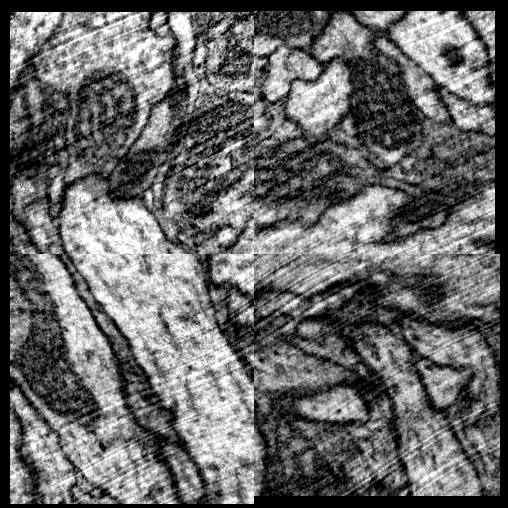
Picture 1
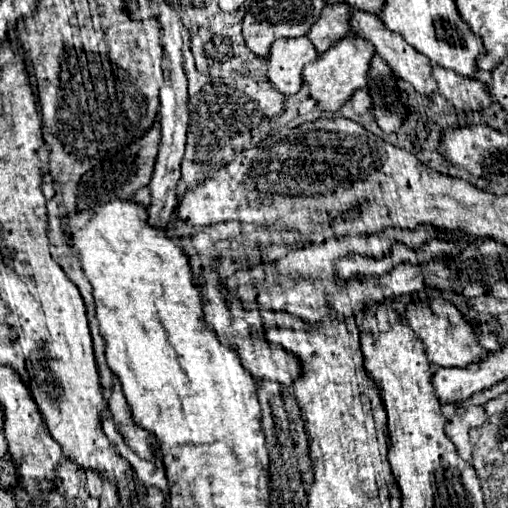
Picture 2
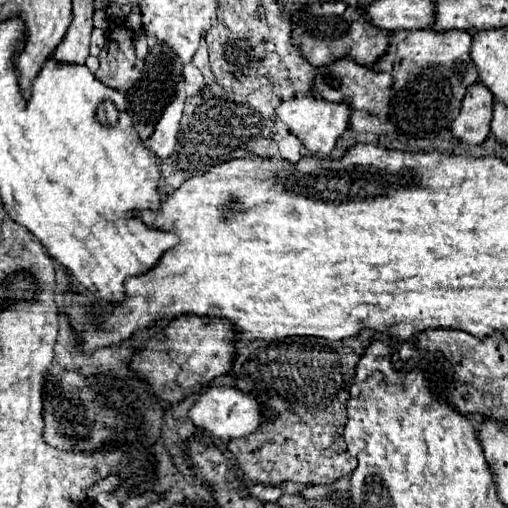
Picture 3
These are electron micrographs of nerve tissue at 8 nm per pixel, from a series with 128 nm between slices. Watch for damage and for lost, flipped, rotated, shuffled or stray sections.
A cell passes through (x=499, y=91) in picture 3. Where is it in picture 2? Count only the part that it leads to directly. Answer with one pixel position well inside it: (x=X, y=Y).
(x=420, y=7)

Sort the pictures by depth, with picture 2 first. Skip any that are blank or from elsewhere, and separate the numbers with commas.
2, 1, 3

